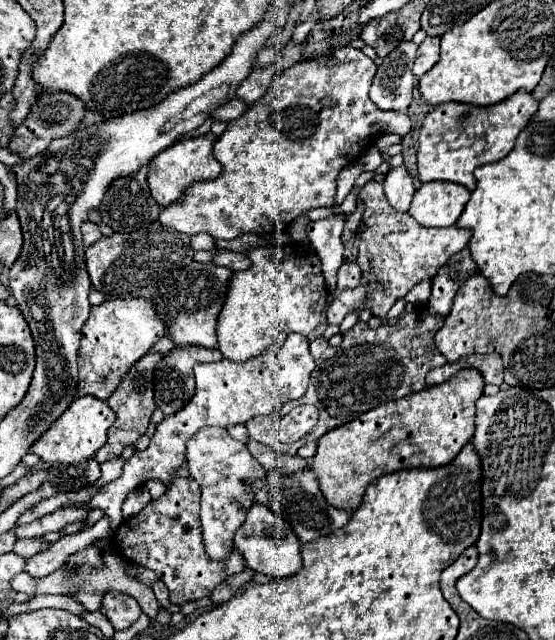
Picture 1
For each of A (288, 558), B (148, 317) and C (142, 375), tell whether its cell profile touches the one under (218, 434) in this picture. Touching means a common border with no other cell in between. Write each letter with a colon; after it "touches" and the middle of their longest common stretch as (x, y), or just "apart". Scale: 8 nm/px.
A: touches (243, 524)
B: apart
C: apart

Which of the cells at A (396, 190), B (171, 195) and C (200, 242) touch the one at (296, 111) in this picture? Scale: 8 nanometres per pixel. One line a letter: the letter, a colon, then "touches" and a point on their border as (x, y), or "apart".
A: apart
B: touches (201, 180)
C: touches (205, 232)

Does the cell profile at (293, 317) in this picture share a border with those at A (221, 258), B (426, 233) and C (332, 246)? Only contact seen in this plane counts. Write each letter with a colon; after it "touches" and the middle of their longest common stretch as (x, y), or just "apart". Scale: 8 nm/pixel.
A: touches (245, 268)
B: touches (324, 310)
C: touches (320, 264)

